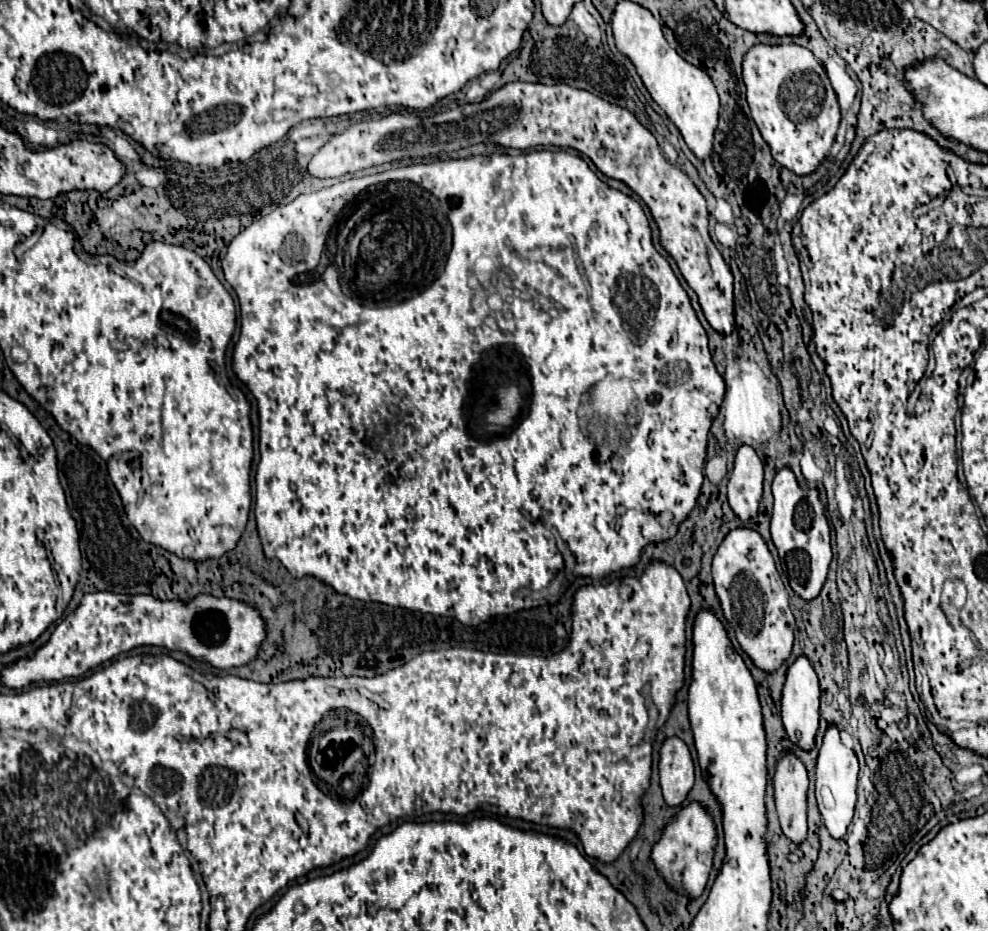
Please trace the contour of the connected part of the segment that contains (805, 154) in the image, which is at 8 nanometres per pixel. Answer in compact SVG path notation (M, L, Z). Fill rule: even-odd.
M756 44L744 56L742 78L752 118L768 142L774 160L798 176L814 172L834 144L840 124L836 92L824 66L810 50L798 44Z

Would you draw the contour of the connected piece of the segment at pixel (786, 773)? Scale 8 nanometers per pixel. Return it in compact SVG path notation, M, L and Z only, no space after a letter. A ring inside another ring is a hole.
M782 756L774 776L776 810L784 836L800 846L808 834L806 820L808 776L804 764L796 756Z

